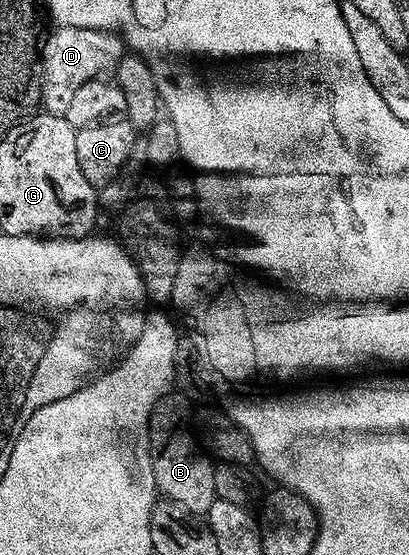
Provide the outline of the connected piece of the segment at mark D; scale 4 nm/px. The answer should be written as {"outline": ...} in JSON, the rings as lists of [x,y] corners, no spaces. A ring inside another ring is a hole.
{"outline":[[[62,26],[53,31],[42,43],[44,75],[40,101],[47,113],[62,116],[72,97],[78,93],[78,88],[82,88],[82,84],[115,71],[126,53],[126,47],[120,35],[107,30],[91,30],[85,26]]]}

